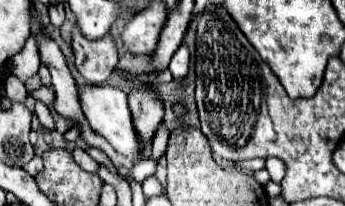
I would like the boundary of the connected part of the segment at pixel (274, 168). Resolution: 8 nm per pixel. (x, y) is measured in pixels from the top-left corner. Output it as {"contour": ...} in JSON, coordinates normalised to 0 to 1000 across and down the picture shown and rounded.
{"contour":[[[783,762],[783,772],[771,772],[771,830],[783,840],[783,869],[788,869],[794,888],[812,888],[812,859],[823,859],[829,811],[823,811],[823,791],[812,791],[800,762]]]}

